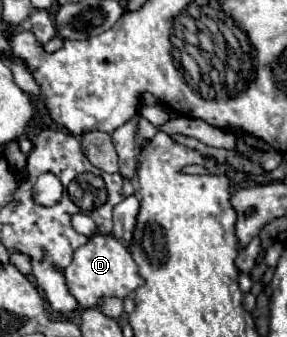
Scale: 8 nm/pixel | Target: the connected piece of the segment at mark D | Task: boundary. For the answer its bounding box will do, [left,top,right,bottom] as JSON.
[65,235,143,309]

